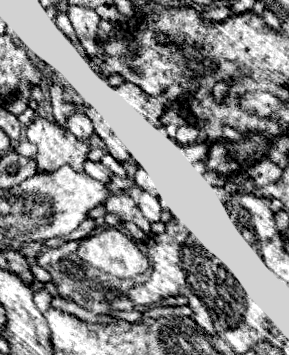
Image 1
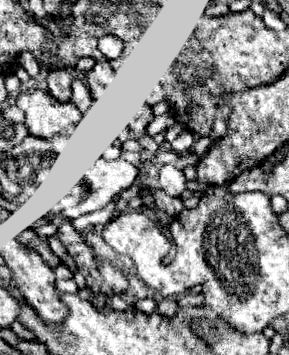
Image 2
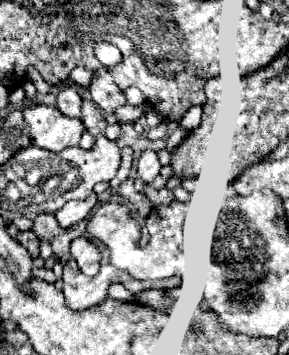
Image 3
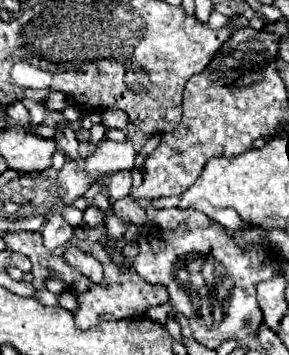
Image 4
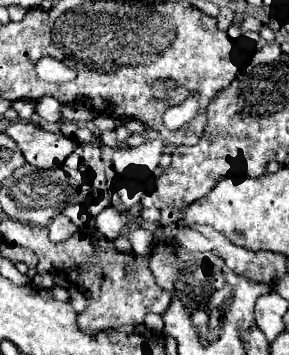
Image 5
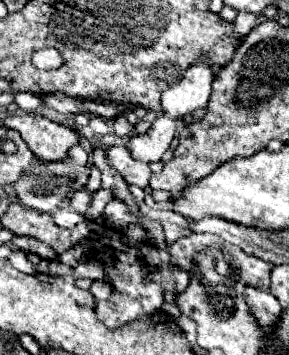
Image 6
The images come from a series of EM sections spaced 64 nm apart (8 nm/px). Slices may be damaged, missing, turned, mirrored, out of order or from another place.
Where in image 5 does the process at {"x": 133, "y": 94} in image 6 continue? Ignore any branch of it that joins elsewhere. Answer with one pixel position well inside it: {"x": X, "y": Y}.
{"x": 135, "y": 57}

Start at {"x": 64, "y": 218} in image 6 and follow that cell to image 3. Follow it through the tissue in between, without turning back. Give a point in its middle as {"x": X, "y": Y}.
{"x": 77, "y": 211}

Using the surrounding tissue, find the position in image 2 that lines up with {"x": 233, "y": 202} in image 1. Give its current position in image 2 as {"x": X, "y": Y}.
{"x": 231, "y": 201}

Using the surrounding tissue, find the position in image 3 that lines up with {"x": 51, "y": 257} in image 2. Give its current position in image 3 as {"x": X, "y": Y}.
{"x": 33, "y": 248}

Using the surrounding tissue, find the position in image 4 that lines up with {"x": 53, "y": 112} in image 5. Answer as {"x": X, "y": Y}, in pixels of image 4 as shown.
{"x": 28, "y": 117}

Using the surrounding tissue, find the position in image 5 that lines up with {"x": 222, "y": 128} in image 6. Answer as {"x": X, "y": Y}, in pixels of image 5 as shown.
{"x": 215, "y": 148}

